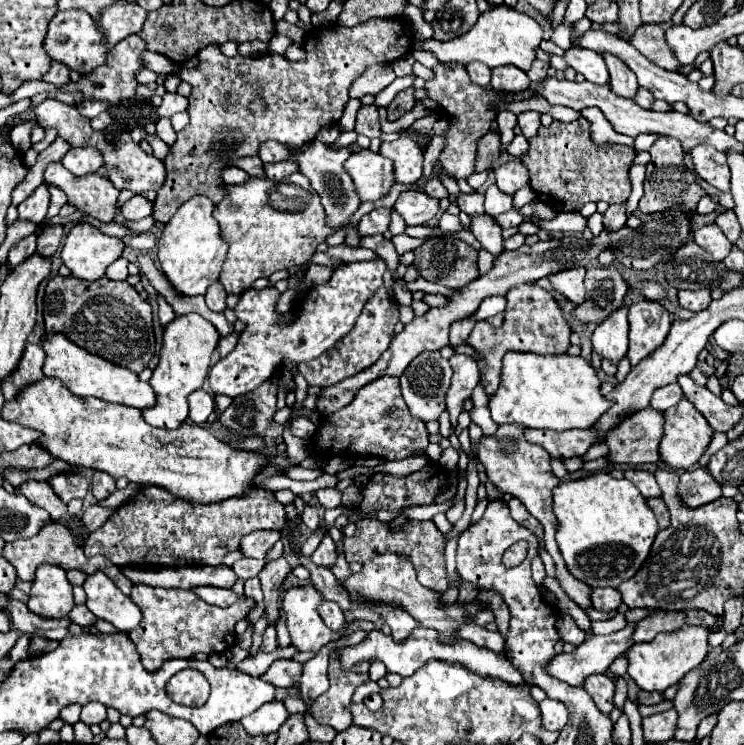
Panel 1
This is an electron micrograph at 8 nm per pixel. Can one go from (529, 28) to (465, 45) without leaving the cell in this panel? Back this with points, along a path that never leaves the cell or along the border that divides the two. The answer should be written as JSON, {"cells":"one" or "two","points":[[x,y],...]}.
{"cells":"one","points":[[496,30]]}

